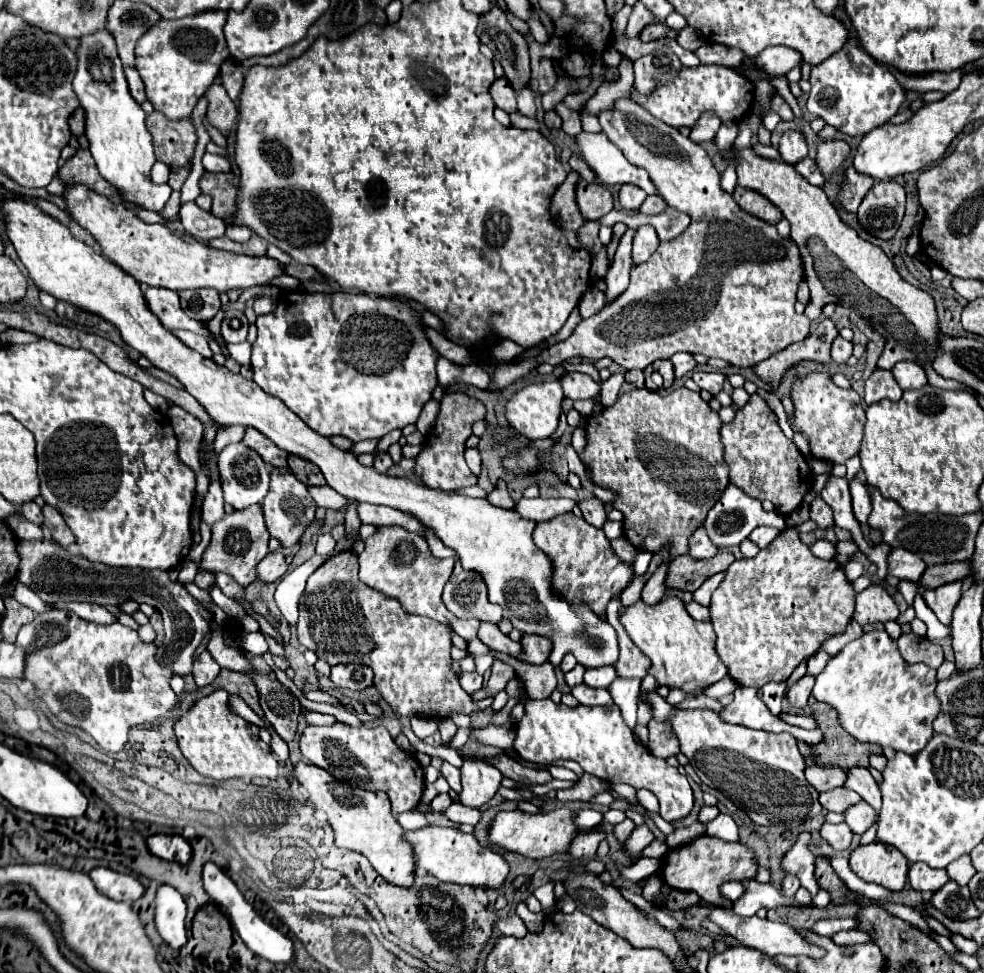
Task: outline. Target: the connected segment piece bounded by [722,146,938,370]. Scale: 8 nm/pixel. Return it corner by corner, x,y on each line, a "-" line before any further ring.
730,146
722,158
726,162
734,158
738,186
766,196
790,222
790,236
800,248
806,282
810,286
810,302
804,312
810,320
818,320
822,316
822,306
828,302
850,306
886,338
886,348
878,360
880,368
890,370
900,360
932,362
938,348
934,300
930,294
904,282
892,260
878,246
862,240
850,226
846,226
822,188
808,184
794,166
788,166
782,160
766,160
752,148
734,152
734,146

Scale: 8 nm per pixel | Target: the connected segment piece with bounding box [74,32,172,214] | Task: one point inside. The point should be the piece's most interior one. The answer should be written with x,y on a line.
122,147

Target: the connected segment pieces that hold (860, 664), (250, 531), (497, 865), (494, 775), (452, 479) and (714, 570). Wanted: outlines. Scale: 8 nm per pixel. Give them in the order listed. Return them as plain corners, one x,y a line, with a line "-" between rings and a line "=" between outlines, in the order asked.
872,630
866,632
862,638
846,644
844,650
828,662
824,672
816,676
812,694
816,696
816,700
832,704
840,716
844,730
856,736
860,742
892,746
894,750
916,754
934,736
932,722
940,712
940,700
936,698
934,690
936,670
928,668
926,664
904,664
896,642
884,630
=
260,504
246,508
244,512
232,512
212,526
212,538
210,538
208,548
202,554
200,570
224,572
224,574
230,574
238,584
248,586
256,580
258,562
270,552
268,540
270,540
270,534
266,530
=
430,826
424,830
406,832
406,840
414,846
418,868
436,876
440,882
498,890
504,886
504,882
508,878
510,866
502,854
494,852
492,848
482,848
472,834
462,834
456,828
=
464,760
460,772
462,792
458,800
468,808
480,808
488,800
492,800
502,782
500,772
490,764
484,764
484,760
=
444,394
440,402
440,416
436,420
440,430
436,428
436,434
425,440
426,446
415,458
414,471
428,488
450,492
450,490
460,490
476,484
476,476
466,466
462,452
464,452
464,440
468,438
468,432
472,434
472,422
482,420
484,414
486,410
482,402
466,394
=
720,552
710,560
696,560
692,556
678,556
670,562
670,574
668,574
668,588
676,590
688,590
694,592
702,586
704,580
710,576
724,572
734,562
734,556
730,552

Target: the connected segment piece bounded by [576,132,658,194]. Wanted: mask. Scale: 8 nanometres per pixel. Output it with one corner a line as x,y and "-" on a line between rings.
582,132
580,136
576,136
576,140
582,150
584,160
598,174
598,180
602,184
608,184
608,186
636,184
646,194
658,194
648,172
644,168
630,164
624,158
624,154
602,132
600,134

